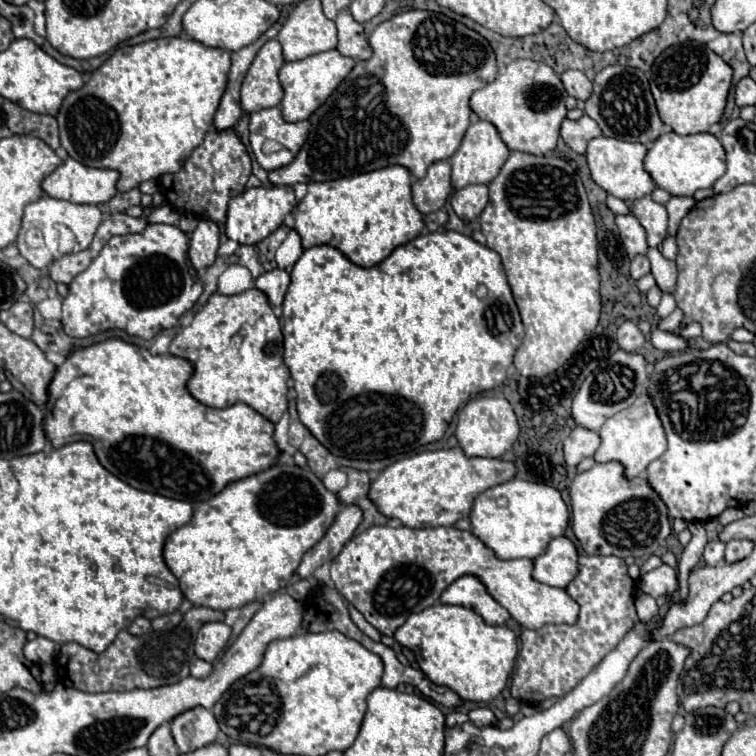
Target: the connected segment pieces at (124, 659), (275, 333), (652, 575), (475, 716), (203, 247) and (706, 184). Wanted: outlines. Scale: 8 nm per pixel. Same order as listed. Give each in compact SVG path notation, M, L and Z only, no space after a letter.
M193 606L185 612L183 622L173 630L133 636L129 630L121 630L113 644L97 654L79 644L63 644L55 660L59 682L69 682L81 692L111 692L111 690L133 690L133 688L157 688L175 684L189 676L189 662L195 656L193 644L199 628L205 622L219 622L223 614L211 608Z
M257 288L235 296L213 294L193 322L175 336L169 354L193 364L187 388L205 406L227 408L243 402L273 424L287 412L289 370L283 364L281 326L267 296Z
M661 564L659 568L643 574L637 584L639 584L641 592L645 592L653 598L671 596L677 590L677 570Z
M479 706L479 708L473 708L469 712L469 720L475 724L475 726L489 726L489 724L497 724L497 718L495 714L485 708L485 706Z
M199 220L195 232L189 240L189 258L195 270L213 264L219 248L219 226L213 220Z
M667 132L655 140L643 162L653 182L673 196L693 196L701 188L711 188L725 172L725 152L713 134L691 134L679 136Z

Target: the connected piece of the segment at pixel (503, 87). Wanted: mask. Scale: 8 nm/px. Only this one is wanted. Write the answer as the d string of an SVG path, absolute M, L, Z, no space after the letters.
M535 60L511 62L493 82L471 96L471 110L491 122L509 150L519 150L533 156L549 154L559 140L559 126L567 114L567 92L561 78L551 66Z

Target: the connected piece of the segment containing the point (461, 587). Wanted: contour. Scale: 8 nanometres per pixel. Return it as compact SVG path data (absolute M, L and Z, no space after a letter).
M461 576L457 578L443 594L441 594L443 604L453 604L453 606L465 606L475 610L487 624L505 624L509 618L509 612L497 604L485 590L479 578L475 576Z

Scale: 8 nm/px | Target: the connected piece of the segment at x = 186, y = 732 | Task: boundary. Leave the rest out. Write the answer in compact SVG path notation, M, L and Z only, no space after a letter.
M205 708L187 710L183 712L183 716L177 716L169 726L181 754L217 742L219 734L219 724L215 716Z

